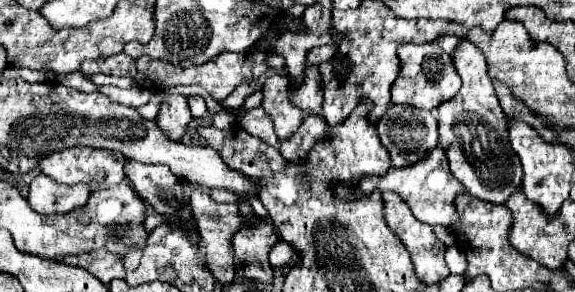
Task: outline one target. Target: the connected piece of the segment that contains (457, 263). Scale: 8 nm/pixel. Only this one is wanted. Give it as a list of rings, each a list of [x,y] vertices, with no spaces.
[[[457,245],[447,247],[445,261],[447,261],[447,267],[451,269],[453,275],[465,275],[465,271],[467,271],[467,265],[465,265],[465,253],[461,253],[461,249],[459,249]]]

